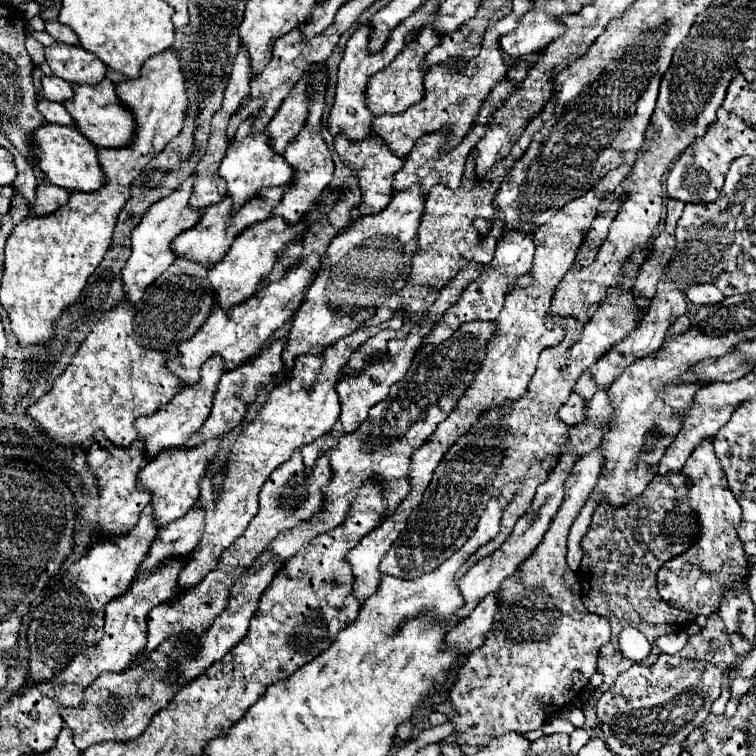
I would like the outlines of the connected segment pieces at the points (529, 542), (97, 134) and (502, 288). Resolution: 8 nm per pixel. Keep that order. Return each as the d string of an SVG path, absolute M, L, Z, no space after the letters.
M563 455L557 463L557 467L551 471L549 479L537 487L537 493L535 493L535 499L531 503L531 509L529 513L525 513L523 517L519 517L519 521L515 523L511 535L507 537L507 541L499 547L499 551L475 561L467 575L463 579L459 579L459 589L461 589L461 595L465 597L465 609L461 609L461 621L465 617L469 617L469 613L473 611L473 605L477 605L477 601L481 601L481 597L485 597L485 593L493 593L493 589L499 589L499 585L503 583L503 579L507 579L509 575L513 575L517 571L517 567L533 553L533 549L541 543L543 539L543 533L547 531L549 527L549 521L553 519L553 515L557 513L561 501L563 501L563 485L565 485L565 479L571 475L571 469L575 465L577 457L575 455Z
M103 79L97 85L77 85L73 89L73 97L69 101L63 101L65 109L71 113L77 131L87 137L97 147L125 147L129 145L129 139L133 137L135 121L129 113L129 109L123 109L123 105L117 99L115 85L109 79Z
M507 231L501 237L501 241L497 243L495 257L493 257L489 269L485 269L485 273L481 277L477 277L477 281L473 281L473 285L469 285L469 289L465 289L465 293L461 293L461 301L457 301L451 309L447 309L441 315L441 319L433 325L431 333L425 337L425 341L421 343L421 347L423 345L429 345L429 343L431 345L443 343L465 321L495 321L497 319L497 313L503 309L505 295L515 287L517 277L523 275L523 273L527 273L531 269L533 253L535 253L533 237L527 237L527 235L517 233L517 231Z

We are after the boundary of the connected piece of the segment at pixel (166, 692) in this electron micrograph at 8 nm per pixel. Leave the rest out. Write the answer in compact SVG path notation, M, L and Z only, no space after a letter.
M165 641L157 651L149 655L143 665L131 667L121 673L103 673L99 675L83 695L79 707L67 707L61 711L65 725L73 731L73 741L77 749L87 749L91 745L103 741L133 741L137 739L149 725L151 717L169 705L173 695L179 691L179 685L169 683L167 673L175 669L177 659L185 655L185 651L195 649L195 641L181 643L177 649L171 641Z

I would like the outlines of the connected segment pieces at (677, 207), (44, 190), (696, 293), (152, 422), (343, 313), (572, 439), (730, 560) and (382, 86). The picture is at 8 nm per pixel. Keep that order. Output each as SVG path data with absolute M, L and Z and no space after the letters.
M669 199L669 203L667 203L667 219L665 219L665 231L667 231L667 233L673 233L673 231L675 231L675 225L677 225L677 221L681 219L683 207L685 207L685 205L681 205L681 201Z
M43 181L37 185L37 195L35 195L35 203L31 205L31 213L41 215L41 217L49 215L61 205L65 205L67 199L69 199L67 189L61 189L49 181Z
M693 285L685 295L695 305L715 305L723 301L723 295L715 285Z
M221 357L209 359L203 365L203 369L201 369L201 381L197 385L183 387L169 403L159 407L153 415L139 417L133 423L133 425L137 425L137 439L145 443L145 459L147 461L157 457L163 451L183 447L185 441L205 423L205 417L209 417L209 411L211 411L211 403L213 403L213 395L215 395L217 383L219 383L223 373L225 373L225 369L223 369Z
M411 185L409 189L395 193L391 203L381 213L361 217L357 223L347 225L333 237L321 261L321 269L307 289L307 299L293 315L293 327L283 349L287 371L285 375L277 377L277 385L289 377L299 355L319 355L325 347L333 345L341 337L351 335L389 295L403 287L411 271L423 211L425 197L421 195L419 185Z
M597 391L595 397L589 401L585 409L585 421L581 425L575 425L569 429L569 437L565 445L573 445L581 457L589 453L589 449L595 449L601 443L601 437L607 431L607 425L611 421L613 407L609 405L607 391Z
M703 441L699 449L693 449L691 457L687 459L683 473L691 477L691 487L687 489L687 497L695 513L699 513L701 535L697 537L695 545L685 553L669 559L657 571L657 587L659 595L670 606L692 612L697 616L710 616L721 603L721 587L729 587L733 581L741 579L747 567L743 557L743 547L737 537L737 525L741 521L741 507L729 485L725 481L723 469L713 453L713 443Z
M423 27L419 37L415 41L411 41L409 45L405 45L405 49L395 57L395 61L391 61L385 69L377 71L369 83L367 83L367 109L371 109L373 115L397 115L403 113L405 109L409 109L411 105L415 105L417 101L423 99L425 91L423 91L423 77L425 77L425 69L423 69L423 59L427 55L427 51L431 47L435 47L441 39L435 35L435 31L431 27Z

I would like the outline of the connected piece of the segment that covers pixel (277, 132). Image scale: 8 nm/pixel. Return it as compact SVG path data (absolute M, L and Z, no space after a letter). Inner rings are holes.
M301 77L297 81L297 85L291 89L291 93L285 97L285 101L281 103L279 111L275 113L273 121L267 125L267 137L273 145L275 153L283 153L287 143L301 131L301 127L305 125L307 119L307 107L309 101L305 97L305 91L309 89L309 83L305 81L305 77Z

